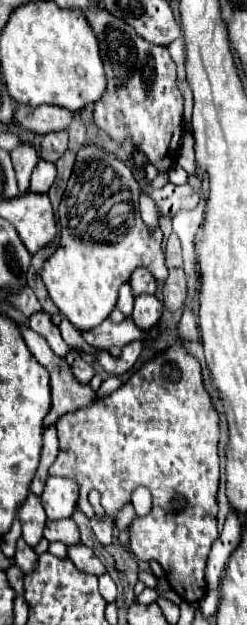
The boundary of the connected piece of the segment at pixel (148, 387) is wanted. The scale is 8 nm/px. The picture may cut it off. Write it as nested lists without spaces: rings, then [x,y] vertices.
[[[173,344],[171,348],[163,350],[161,354],[157,354],[153,360],[145,362],[145,366],[141,368],[139,374],[131,376],[127,380],[127,384],[123,384],[119,390],[111,392],[109,396],[103,398],[103,402],[93,402],[89,406],[83,406],[75,412],[69,412],[65,414],[59,422],[57,422],[57,432],[59,432],[59,454],[57,454],[57,460],[51,464],[49,468],[49,474],[51,476],[67,476],[71,480],[75,480],[79,484],[79,510],[91,518],[95,512],[93,512],[93,506],[87,502],[87,496],[91,490],[97,490],[99,496],[101,496],[101,506],[107,514],[111,516],[117,516],[119,508],[129,502],[131,498],[131,492],[135,486],[145,486],[151,490],[153,494],[153,510],[143,516],[143,518],[137,518],[131,522],[129,526],[129,548],[131,552],[139,558],[139,560],[157,560],[165,572],[165,578],[169,582],[169,586],[189,604],[197,604],[199,600],[203,600],[203,596],[207,594],[207,582],[205,582],[205,566],[207,566],[207,556],[211,552],[211,544],[219,538],[219,532],[217,532],[217,486],[219,486],[219,412],[215,410],[213,406],[213,400],[209,396],[209,392],[205,390],[205,384],[203,384],[203,374],[201,374],[201,366],[199,366],[199,360],[187,352],[185,346],[181,344]]]

